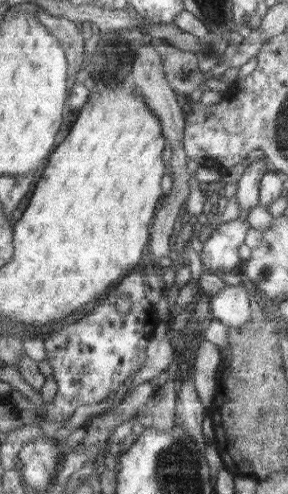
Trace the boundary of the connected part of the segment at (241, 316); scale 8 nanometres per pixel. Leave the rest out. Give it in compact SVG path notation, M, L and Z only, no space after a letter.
M242 283L227 286L213 300L213 317L223 320L229 326L247 327L255 317L251 294Z

